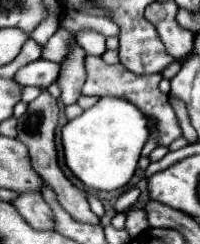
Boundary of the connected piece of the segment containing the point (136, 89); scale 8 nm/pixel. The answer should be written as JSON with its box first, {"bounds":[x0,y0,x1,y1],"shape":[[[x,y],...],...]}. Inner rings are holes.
{"bounds":[83,57,181,147],"shape":[[[87,57],[85,59],[85,71],[87,71],[87,79],[85,79],[85,85],[83,85],[83,95],[95,95],[95,97],[111,95],[111,97],[129,99],[147,117],[155,117],[157,119],[159,145],[169,147],[175,139],[181,137],[181,127],[179,127],[179,121],[177,121],[175,111],[169,105],[169,97],[159,91],[161,75],[133,75],[121,63],[119,65],[107,65],[101,57]]]}

